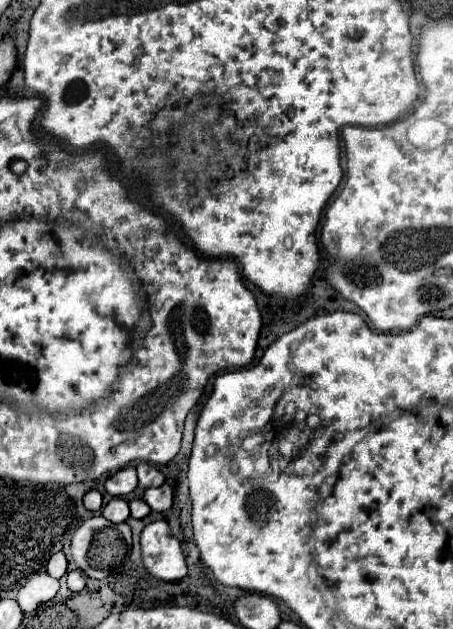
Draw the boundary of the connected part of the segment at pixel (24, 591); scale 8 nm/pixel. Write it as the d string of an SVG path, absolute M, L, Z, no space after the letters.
M37 573L19 589L17 603L21 605L21 609L25 613L29 613L29 611L37 609L41 603L51 601L57 591L59 591L57 579L49 577L47 573Z

